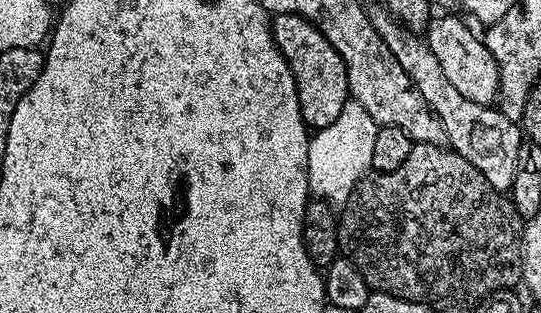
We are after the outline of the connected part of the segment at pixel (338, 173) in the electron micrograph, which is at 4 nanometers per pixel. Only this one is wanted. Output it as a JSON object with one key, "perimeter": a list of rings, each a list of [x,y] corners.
{"perimeter":[[[348,98],[345,109],[333,121],[333,125],[318,128],[309,138],[309,161],[307,162],[307,189],[314,198],[332,205],[346,203],[357,181],[371,171],[373,145],[377,141],[379,124],[365,113],[365,105]]]}

